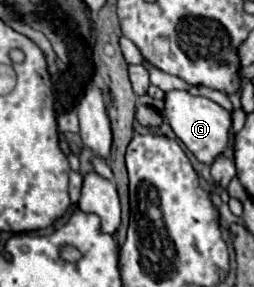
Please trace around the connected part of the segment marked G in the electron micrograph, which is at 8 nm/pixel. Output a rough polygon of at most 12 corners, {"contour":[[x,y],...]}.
{"contour":[[188,91],[164,93],[164,119],[210,165],[226,147],[232,119]]}

